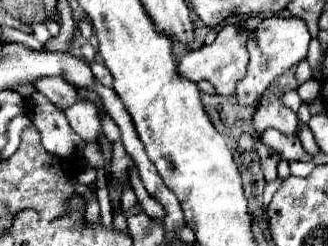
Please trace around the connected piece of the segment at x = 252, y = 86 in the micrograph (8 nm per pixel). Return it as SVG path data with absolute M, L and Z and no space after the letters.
M266 18L254 32L254 40L248 42L248 52L250 52L250 64L248 64L248 74L238 82L236 86L236 98L240 104L250 106L256 98L262 96L262 92L268 88L268 84L302 62L308 54L308 44L310 44L310 32L306 28L306 22L302 18Z

